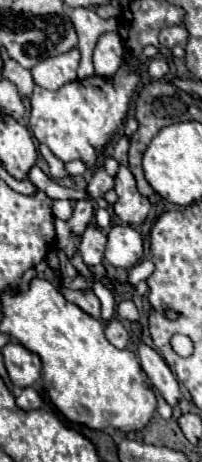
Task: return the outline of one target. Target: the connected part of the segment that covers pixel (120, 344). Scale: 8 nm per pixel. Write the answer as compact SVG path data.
M113 318L113 320L107 322L107 326L105 326L105 336L107 336L107 340L109 340L113 346L117 346L117 348L127 348L129 342L131 342L129 332L127 332L127 328L123 326L123 322L121 322L119 318Z

